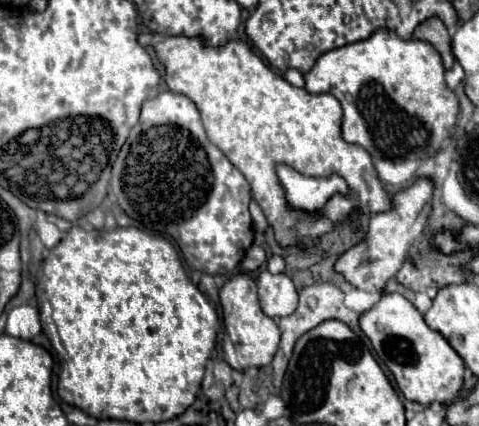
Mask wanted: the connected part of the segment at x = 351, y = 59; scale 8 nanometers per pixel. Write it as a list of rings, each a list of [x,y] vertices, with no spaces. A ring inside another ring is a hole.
[[[377,29],[369,39],[343,45],[323,53],[313,69],[305,73],[305,89],[309,93],[331,93],[343,105],[343,139],[361,145],[371,157],[389,161],[419,161],[439,151],[441,143],[449,137],[449,129],[457,123],[459,103],[455,93],[445,83],[441,55],[437,55],[431,43],[399,39],[393,31]]]

